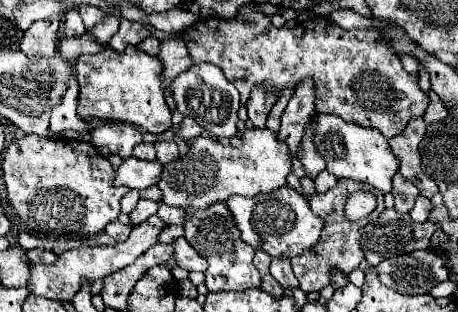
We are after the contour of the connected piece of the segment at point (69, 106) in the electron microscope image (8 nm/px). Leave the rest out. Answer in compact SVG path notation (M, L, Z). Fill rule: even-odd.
M71 75L69 79L69 91L63 93L59 105L53 107L51 111L51 125L49 129L53 133L61 133L63 129L75 129L79 133L87 133L89 127L83 119L79 119L77 115L77 99L79 99L79 85L75 75Z

